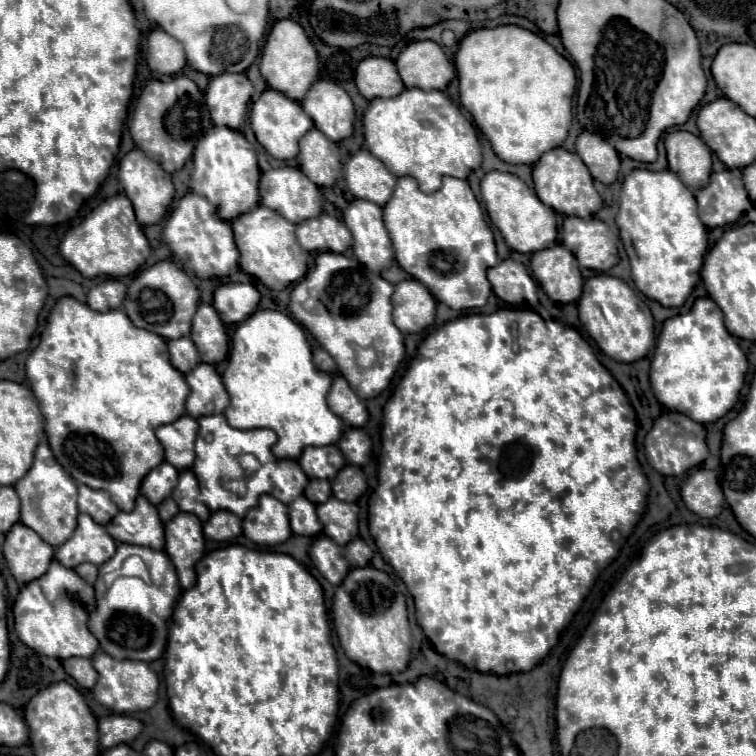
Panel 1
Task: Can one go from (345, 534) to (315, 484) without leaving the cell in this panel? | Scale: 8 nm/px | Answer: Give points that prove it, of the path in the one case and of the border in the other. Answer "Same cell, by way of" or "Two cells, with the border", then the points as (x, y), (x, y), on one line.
Two cells, with the border (316, 506), (321, 505), (322, 503), (326, 503), (326, 501), (328, 501), (328, 499), (330, 499), (331, 496), (333, 496)

